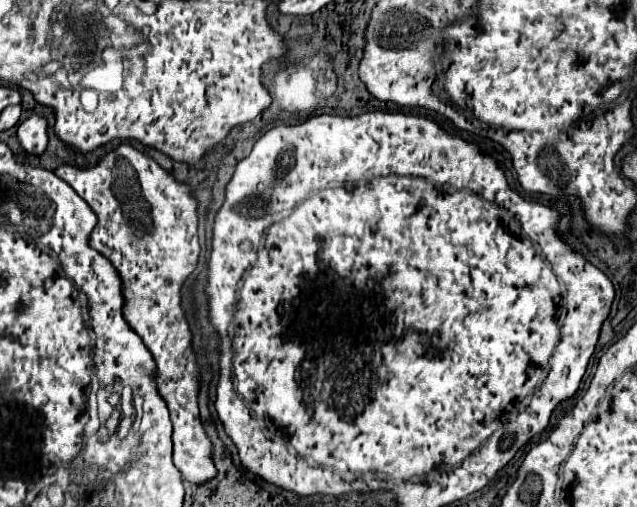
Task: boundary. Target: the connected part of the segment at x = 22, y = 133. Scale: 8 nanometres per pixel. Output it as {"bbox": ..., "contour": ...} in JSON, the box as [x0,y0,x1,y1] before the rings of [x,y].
{"bbox":[17,114,47,154],"contour":[[[33,114],[17,128],[17,140],[27,154],[41,154],[47,148],[47,120]]]}

